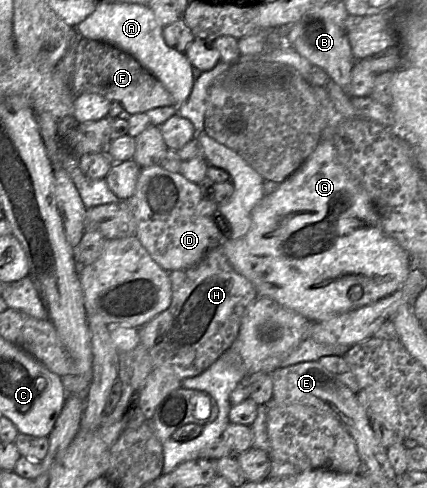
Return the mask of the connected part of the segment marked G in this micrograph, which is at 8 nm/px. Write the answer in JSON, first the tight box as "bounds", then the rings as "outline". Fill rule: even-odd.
{"bounds":[221,138,411,321],"outline":[[[321,138],[313,153],[294,174],[279,183],[275,192],[264,196],[255,205],[251,212],[251,227],[248,233],[240,239],[225,239],[221,248],[234,270],[254,285],[258,296],[269,297],[281,306],[301,314],[310,321],[325,321],[334,316],[373,304],[393,294],[403,286],[411,270],[409,254],[396,240],[384,232],[380,217],[370,196],[347,168],[339,162],[333,142],[324,138]]]}

